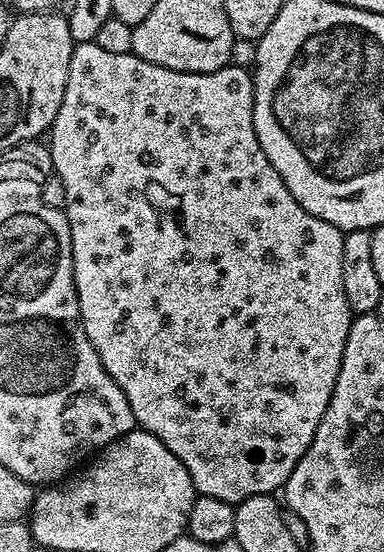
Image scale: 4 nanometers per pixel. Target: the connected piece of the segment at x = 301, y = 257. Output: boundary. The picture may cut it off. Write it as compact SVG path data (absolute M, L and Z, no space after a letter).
M77 42L73 45L70 56L70 76L66 76L66 96L62 96L62 108L58 108L58 116L54 120L50 131L52 146L50 145L50 166L56 169L60 177L60 186L64 189L64 203L62 209L70 224L70 244L74 256L74 288L78 292L78 308L80 319L86 328L86 336L90 336L90 344L94 344L94 352L98 352L98 360L102 360L102 368L122 388L126 400L130 404L130 412L134 412L136 424L139 429L150 432L182 460L186 472L190 472L190 480L194 484L197 494L215 496L218 500L226 500L230 503L241 502L250 496L259 494L275 495L283 491L290 472L302 460L306 448L314 440L314 432L318 432L318 424L326 412L326 404L330 404L330 396L334 392L334 384L338 380L338 368L342 368L342 352L346 348L346 336L352 327L354 317L350 304L346 304L346 288L342 288L342 244L345 231L334 228L334 224L326 224L326 220L318 220L294 196L290 196L290 188L274 172L274 164L266 160L266 152L262 152L262 144L258 144L258 136L254 132L254 78L245 67L226 65L220 70L206 72L205 74L191 74L190 72L178 72L170 68L162 68L158 64L150 64L142 60L137 54L123 54L122 52L106 52L98 48L94 42Z

